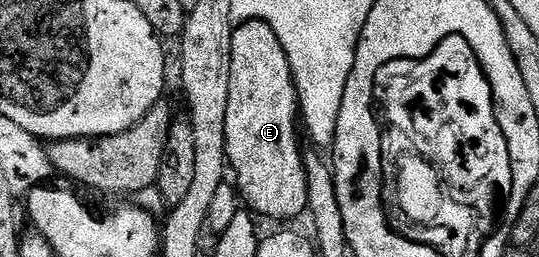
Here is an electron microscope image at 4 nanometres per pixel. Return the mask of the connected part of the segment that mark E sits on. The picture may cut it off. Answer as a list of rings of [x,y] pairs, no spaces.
[[[263,20],[237,25],[232,38],[232,78],[224,122],[226,158],[241,199],[245,203],[247,200],[259,217],[290,220],[307,211],[304,148],[298,145],[298,130],[300,134],[298,92],[280,38]]]

